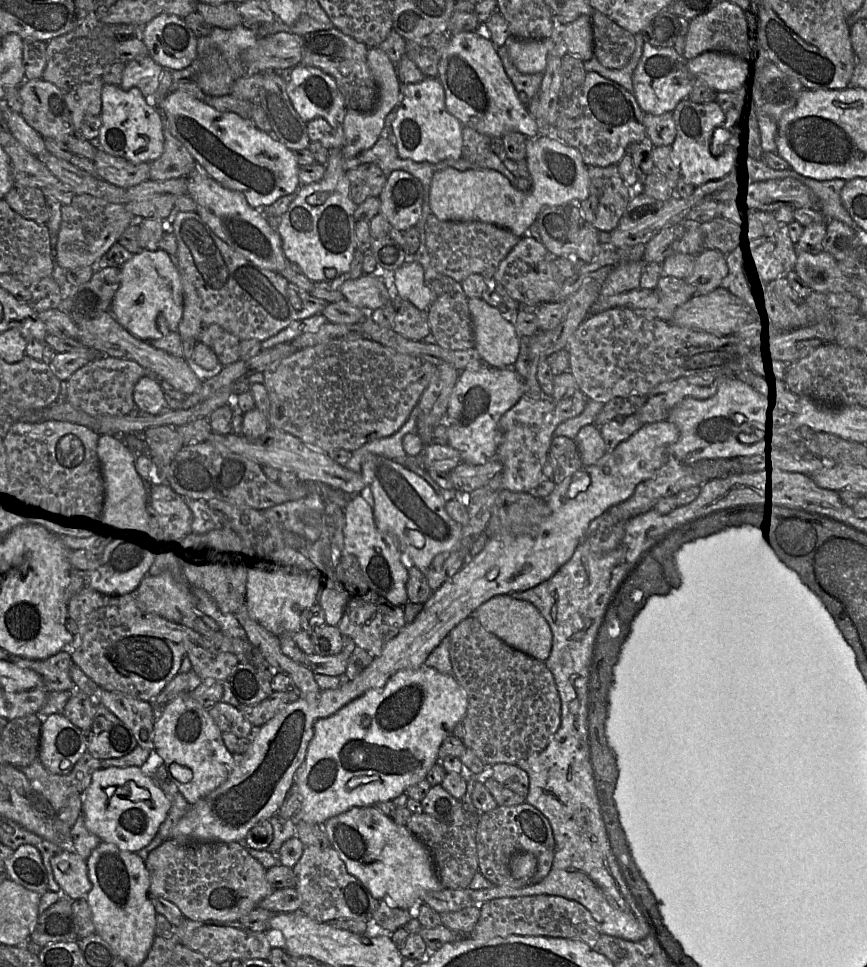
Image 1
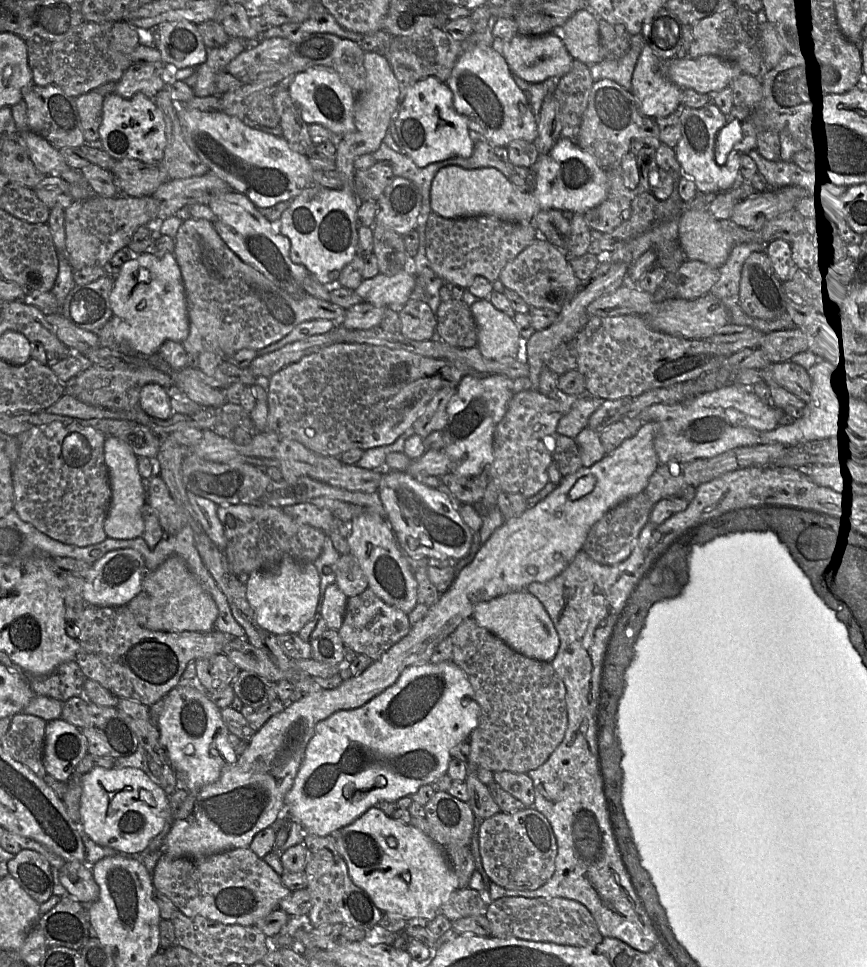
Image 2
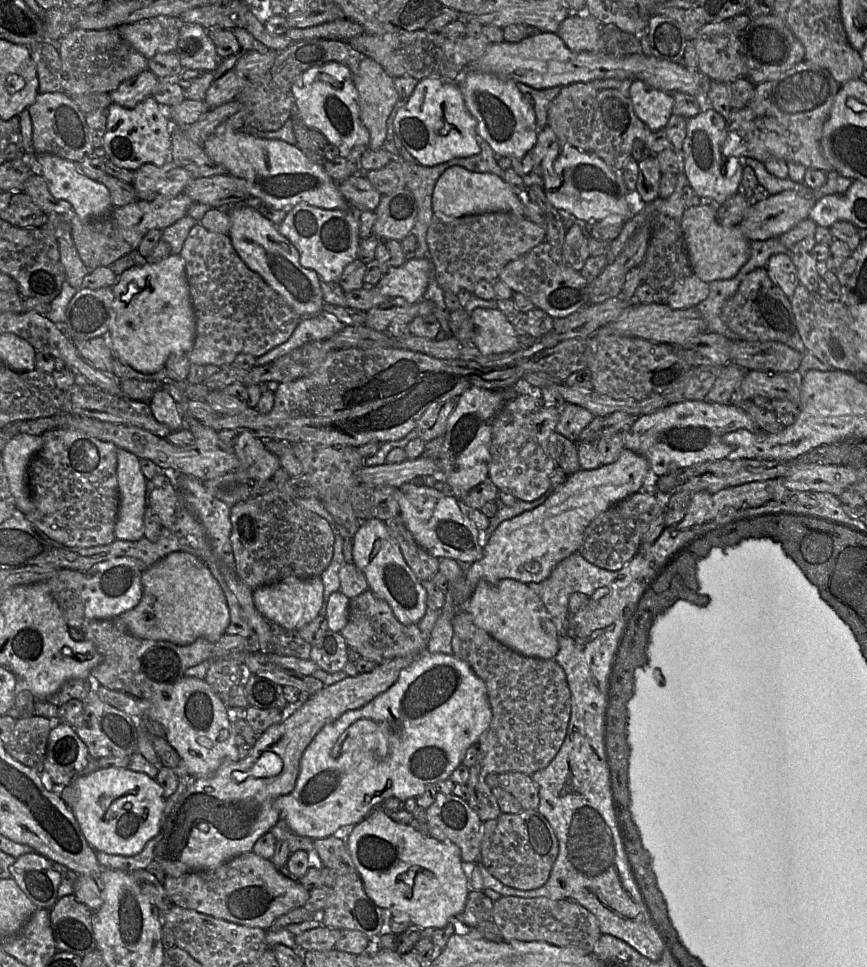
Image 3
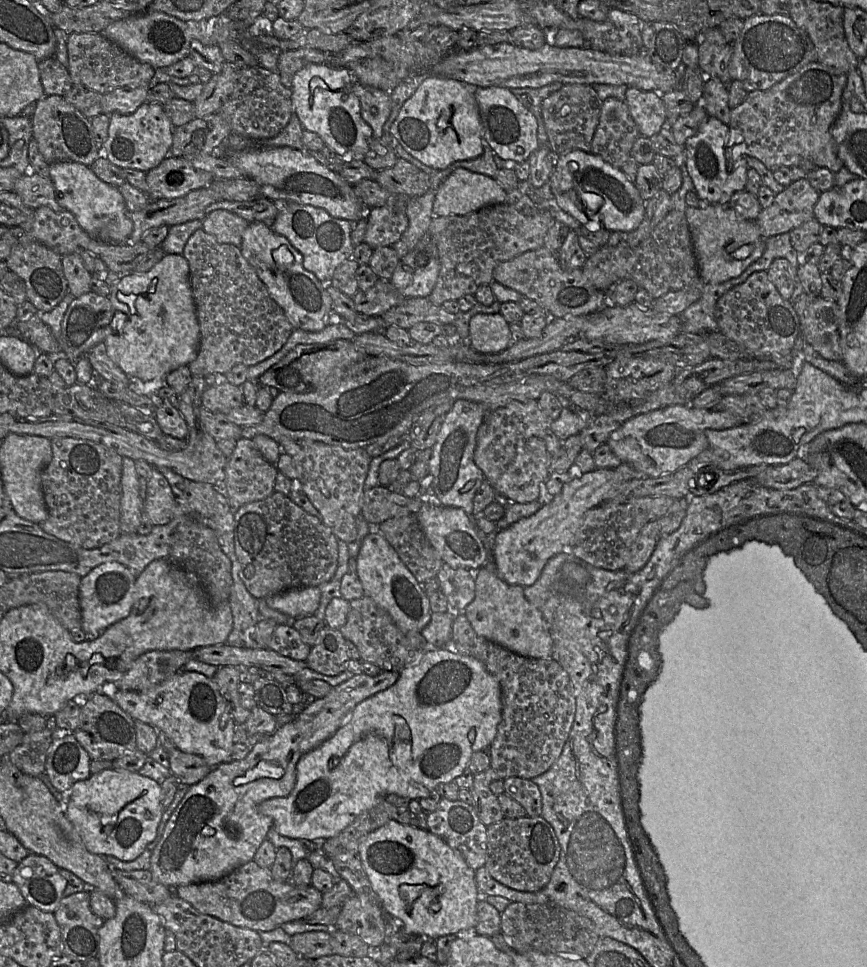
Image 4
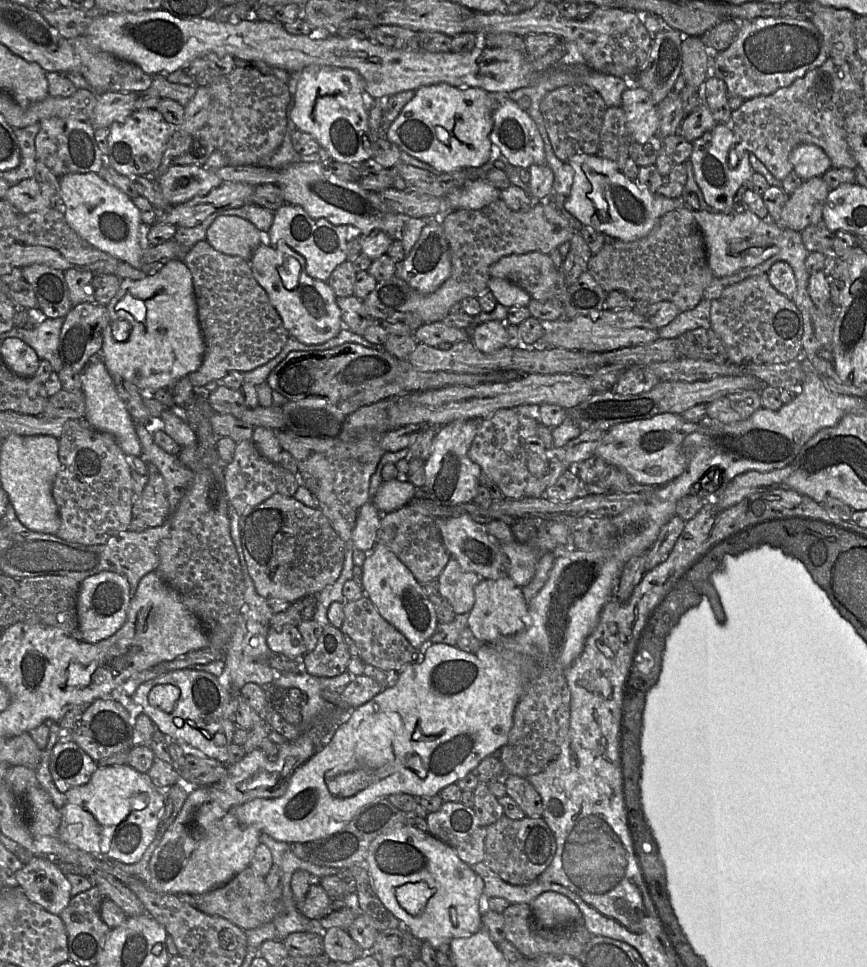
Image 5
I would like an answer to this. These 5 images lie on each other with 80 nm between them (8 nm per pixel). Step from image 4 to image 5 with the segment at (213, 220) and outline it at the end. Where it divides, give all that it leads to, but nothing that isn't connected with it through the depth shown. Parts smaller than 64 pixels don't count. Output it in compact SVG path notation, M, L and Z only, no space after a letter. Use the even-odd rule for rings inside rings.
M218 216L207 230L206 240L217 251L250 261L254 250L265 243L265 235L239 216Z

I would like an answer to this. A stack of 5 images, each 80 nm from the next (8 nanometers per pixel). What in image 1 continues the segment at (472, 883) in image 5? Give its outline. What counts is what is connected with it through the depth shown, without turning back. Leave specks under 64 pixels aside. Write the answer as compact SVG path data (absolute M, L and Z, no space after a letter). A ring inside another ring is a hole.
M375 806L351 808L328 819L322 828L347 871L378 901L415 910L426 892L445 888L439 881L427 847L406 826L397 825Z

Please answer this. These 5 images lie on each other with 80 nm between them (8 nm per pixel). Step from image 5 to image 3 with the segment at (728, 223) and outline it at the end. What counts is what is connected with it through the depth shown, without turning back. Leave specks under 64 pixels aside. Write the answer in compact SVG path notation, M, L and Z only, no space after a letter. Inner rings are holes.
M699 204L686 208L682 217L682 235L693 273L706 283L733 278L747 262L750 254L750 241L739 227L723 225L717 217L715 204Z

